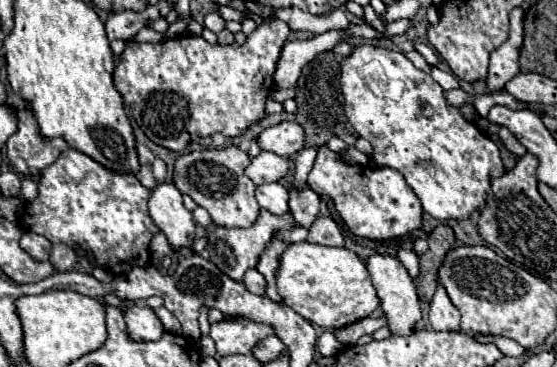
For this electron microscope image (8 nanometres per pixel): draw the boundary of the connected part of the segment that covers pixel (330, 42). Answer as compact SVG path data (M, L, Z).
M327 31L321 35L313 35L311 39L291 39L285 43L285 49L281 49L281 57L277 61L275 69L275 83L279 89L289 89L297 83L301 69L313 61L319 53L329 51L335 43L347 39L349 35L343 31Z

